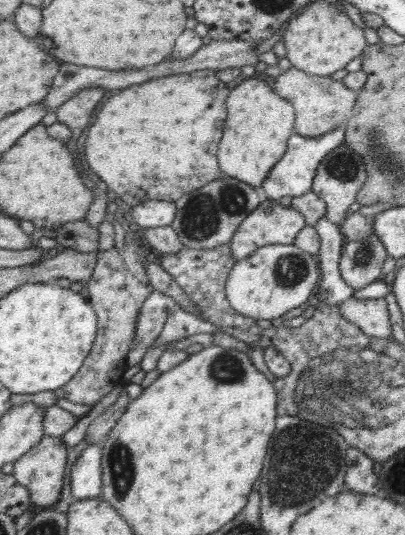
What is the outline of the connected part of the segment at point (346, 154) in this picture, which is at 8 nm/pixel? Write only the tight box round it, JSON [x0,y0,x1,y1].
[311,143,367,225]

